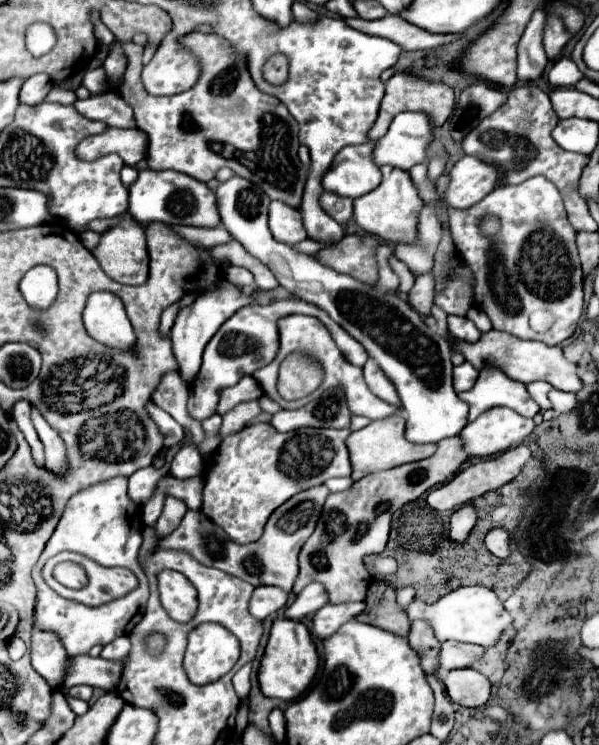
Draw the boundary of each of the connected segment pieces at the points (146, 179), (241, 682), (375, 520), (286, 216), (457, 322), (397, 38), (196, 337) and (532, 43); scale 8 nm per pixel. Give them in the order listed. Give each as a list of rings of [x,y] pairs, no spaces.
[[[139,170],[137,180],[129,186],[129,214],[137,222],[163,222],[187,226],[219,226],[219,212],[213,190],[207,184],[175,170]]]
[[[249,662],[233,676],[233,686],[235,686],[235,692],[245,698],[249,694],[249,674],[251,674],[252,663]]]
[[[451,436],[441,440],[435,456],[427,460],[369,474],[357,480],[349,490],[329,494],[313,536],[301,548],[299,576],[295,580],[293,594],[299,594],[311,582],[321,582],[329,592],[331,604],[364,601],[371,576],[363,564],[363,558],[367,554],[385,550],[391,530],[391,516],[403,504],[417,500],[435,484],[447,482],[465,460],[467,452],[463,450],[463,440],[459,436]]]
[[[271,202],[269,228],[279,242],[301,242],[307,238],[305,226],[301,222],[301,212],[283,202]]]
[[[447,316],[447,324],[449,324],[449,334],[465,340],[465,342],[477,342],[481,338],[481,332],[477,330],[477,326],[469,320],[469,318],[461,318],[461,316]]]
[[[387,14],[385,18],[371,22],[363,18],[349,18],[345,22],[363,34],[387,38],[401,46],[401,50],[431,50],[459,38],[459,34],[431,34],[415,24],[407,24],[407,20],[393,14]]]
[[[219,278],[215,282],[213,288],[201,292],[191,306],[181,308],[173,328],[171,328],[171,340],[173,340],[173,354],[179,362],[179,374],[183,378],[185,384],[191,382],[191,378],[199,372],[201,368],[201,356],[203,356],[203,348],[205,344],[213,338],[213,334],[219,330],[219,326],[231,316],[235,314],[239,308],[251,304],[255,300],[255,296],[247,296],[241,292],[241,288],[237,288],[235,284],[227,282],[225,278]]]
[[[535,10],[531,22],[527,24],[519,50],[517,50],[517,78],[519,80],[535,80],[543,74],[547,64],[547,56],[543,50],[543,28],[545,28],[547,14],[545,10]]]

